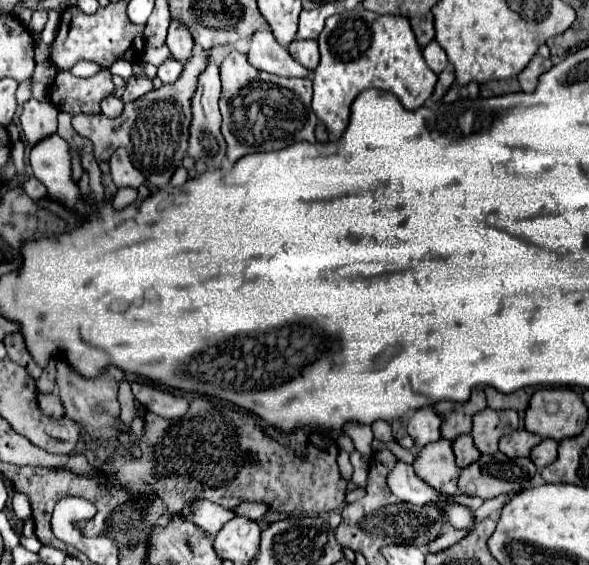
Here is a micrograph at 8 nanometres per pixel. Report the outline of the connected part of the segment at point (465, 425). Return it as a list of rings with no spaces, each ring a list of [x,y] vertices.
[[[473,388],[471,398],[467,400],[467,404],[459,404],[459,402],[439,402],[435,404],[437,414],[441,416],[443,424],[441,424],[441,438],[445,440],[453,440],[459,434],[469,434],[471,432],[471,418],[473,414],[481,412],[487,408],[485,402],[485,394],[483,388]]]

